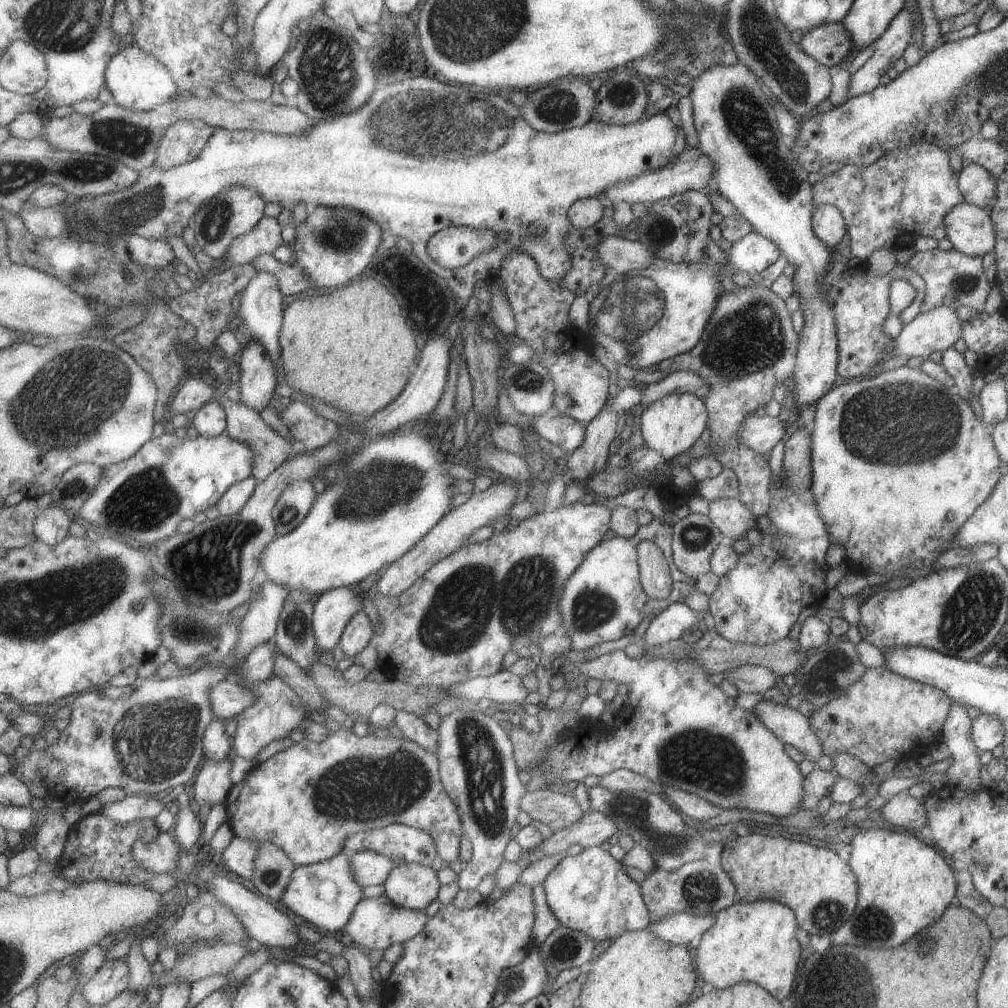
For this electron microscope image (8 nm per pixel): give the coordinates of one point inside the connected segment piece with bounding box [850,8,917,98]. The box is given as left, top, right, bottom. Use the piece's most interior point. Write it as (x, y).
(888, 49)

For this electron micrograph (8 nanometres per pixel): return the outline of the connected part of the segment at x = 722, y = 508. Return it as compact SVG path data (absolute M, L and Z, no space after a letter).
M722 497L709 501L708 516L728 538L746 538L748 530L758 529L758 519L737 498Z

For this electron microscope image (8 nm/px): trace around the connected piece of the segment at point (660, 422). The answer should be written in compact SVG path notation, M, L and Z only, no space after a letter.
M668 394L647 406L641 415L641 432L645 447L656 450L667 462L688 452L699 442L708 424L708 410L705 401L694 394Z

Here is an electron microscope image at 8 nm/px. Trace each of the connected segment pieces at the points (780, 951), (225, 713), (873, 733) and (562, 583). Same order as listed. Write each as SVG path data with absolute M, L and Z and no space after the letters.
M738 899L730 908L720 910L715 916L714 926L695 943L698 976L716 989L751 982L762 986L776 1000L786 998L792 992L800 954L804 952L796 938L799 924L794 910L773 900L746 902Z
M233 680L220 682L210 690L214 712L220 719L230 721L238 716L246 708L254 706L258 702L258 696L252 694L252 690L246 690L246 686Z
M884 666L869 667L842 696L816 708L810 717L810 726L814 736L820 740L824 754L832 761L836 754L850 754L873 769L889 760L895 760L899 765L911 763L918 754L918 746L926 748L931 744L933 747L942 742L943 726L950 708L951 699L939 688L894 674Z
M582 497L576 503L535 514L526 520L522 520L522 522L512 522L506 529L497 531L492 536L492 540L488 540L488 542L474 543L460 548L452 556L440 560L436 566L433 566L416 584L412 585L398 598L389 597L374 590L372 592L374 604L380 610L378 623L380 623L380 626L384 626L384 630L374 636L372 644L378 650L381 667L392 677L405 679L415 687L449 687L453 684L462 684L462 682L474 680L474 678L486 678L500 674L504 670L504 660L506 660L509 652L524 656L527 653L536 652L537 647L540 646L544 638L567 633L566 618L564 618L564 614L560 610L562 598L566 594L570 579L580 570L580 566L586 562L586 554L595 546L598 546L603 541L602 537L610 530L612 511L606 505L600 503L587 505L584 502L584 497Z

